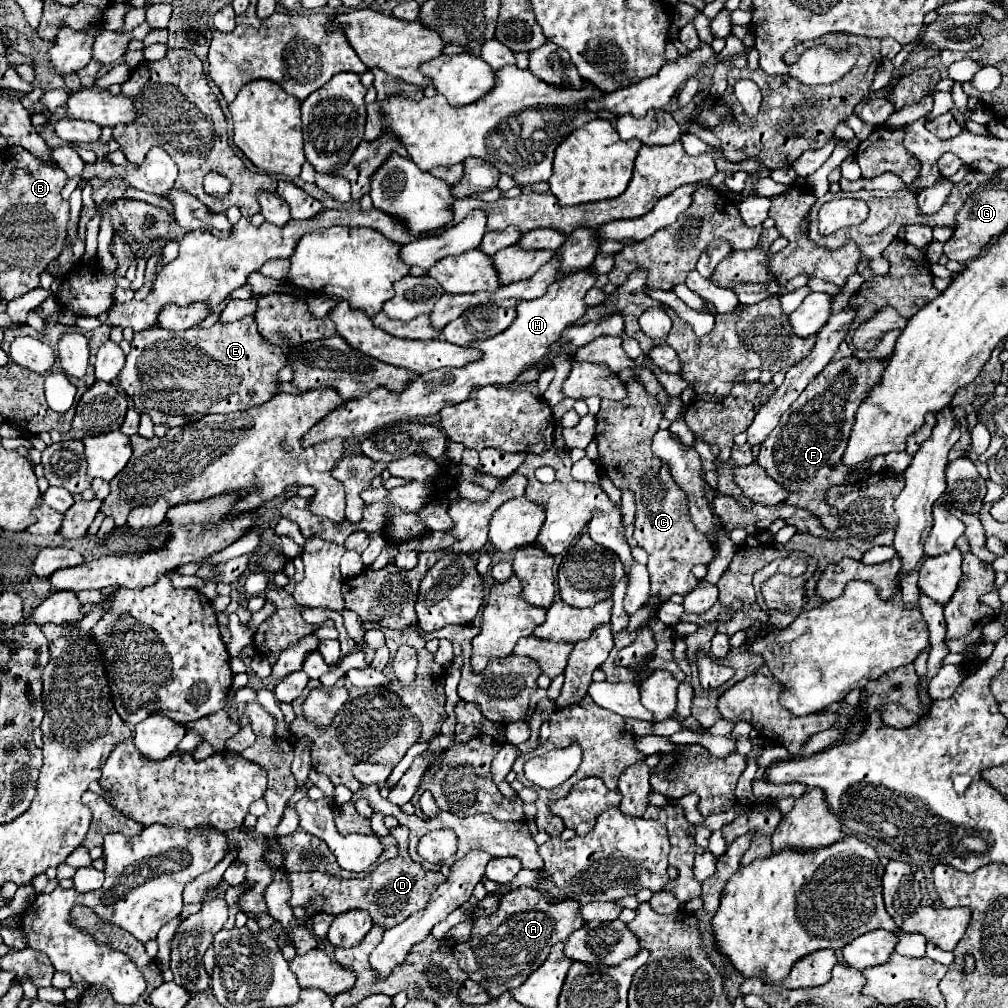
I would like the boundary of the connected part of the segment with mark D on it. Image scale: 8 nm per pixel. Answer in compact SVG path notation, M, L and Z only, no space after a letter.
M399 825L395 829L391 829L391 835L397 839L397 849L399 855L393 859L383 861L375 871L371 871L367 877L363 879L341 879L341 877L329 877L321 871L305 871L305 873L283 873L287 875L289 883L291 883L291 905L305 905L309 899L313 899L315 895L323 895L325 897L325 905L321 907L321 911L325 913L345 913L349 909L361 907L361 909L369 909L373 923L385 925L387 929L405 921L411 913L423 909L427 905L427 901L431 899L431 895L435 893L435 889L443 883L445 875L443 873L433 873L421 867L421 863L415 863L409 853L407 853L407 841L409 841L409 829Z

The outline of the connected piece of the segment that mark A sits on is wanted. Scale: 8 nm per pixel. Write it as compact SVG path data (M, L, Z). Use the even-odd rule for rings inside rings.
M519 887L501 899L495 913L473 921L471 941L457 943L453 955L457 957L459 967L463 967L463 971L495 999L501 993L519 987L527 975L547 959L549 949L555 943L565 941L569 933L579 929L583 923L577 901L567 899L557 905L549 905L537 889Z

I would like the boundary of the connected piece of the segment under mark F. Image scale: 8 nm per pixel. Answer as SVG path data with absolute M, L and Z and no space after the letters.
M851 355L839 361L831 361L825 371L821 371L791 403L791 407L781 415L779 425L761 445L757 463L767 471L767 475L771 475L771 479L791 491L791 495L783 503L807 509L821 521L821 525L829 533L837 531L840 519L837 509L830 508L825 503L825 491L849 479L851 469L839 465L839 461L847 447L855 411L865 399L867 391L881 377L881 371L881 359L861 361Z

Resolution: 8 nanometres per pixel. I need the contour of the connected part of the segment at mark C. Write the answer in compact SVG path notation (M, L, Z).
M631 379L625 381L627 387L627 397L621 401L615 401L613 405L601 405L599 413L595 415L597 419L597 427L595 427L595 439L599 445L599 469L601 475L607 477L615 487L619 489L629 489L635 495L635 505L637 505L637 513L635 513L635 541L639 547L643 547L649 553L649 577L651 577L651 595L659 597L661 601L647 601L647 605L659 605L663 601L667 601L673 593L679 595L687 595L699 581L691 575L691 567L697 563L709 563L713 559L713 547L711 543L699 535L695 531L695 525L689 521L687 515L687 499L683 495L683 491L677 487L677 483L673 481L669 469L665 463L661 463L653 453L651 453L651 437L653 433L659 431L659 421L663 419L661 413L661 405L657 403L655 397L651 397L645 387Z

